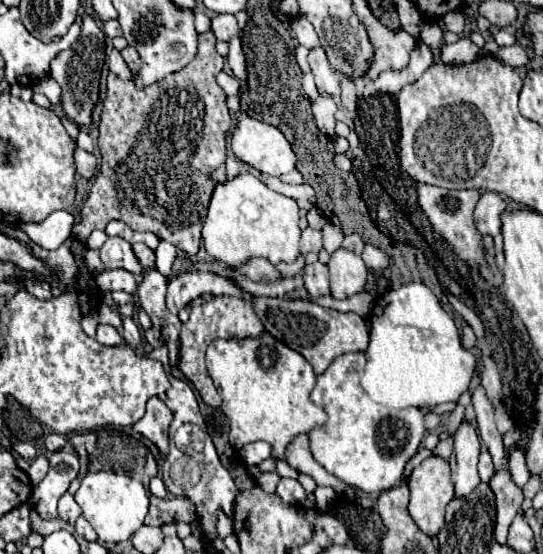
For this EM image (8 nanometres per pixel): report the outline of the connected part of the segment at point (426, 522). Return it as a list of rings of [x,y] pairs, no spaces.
[[[430,455],[428,459],[424,459],[412,473],[408,479],[408,487],[410,487],[410,505],[408,511],[412,515],[412,519],[416,521],[416,525],[428,533],[430,537],[436,535],[442,527],[444,527],[444,509],[450,503],[450,499],[454,497],[454,485],[450,479],[450,465],[444,457],[440,455]]]

